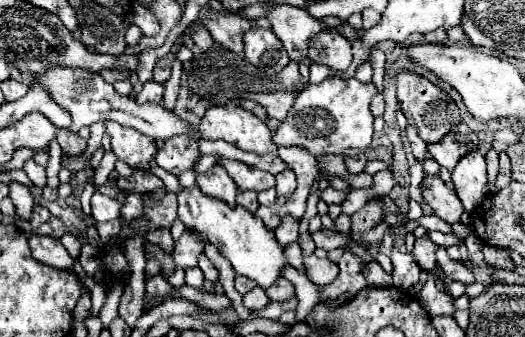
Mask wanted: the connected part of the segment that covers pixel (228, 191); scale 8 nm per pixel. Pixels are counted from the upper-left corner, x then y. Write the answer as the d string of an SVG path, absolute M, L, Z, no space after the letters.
M214 165L206 173L198 173L196 183L206 195L216 197L216 199L224 199L230 207L236 207L236 195L240 189L230 179L230 175L224 171L224 167Z

